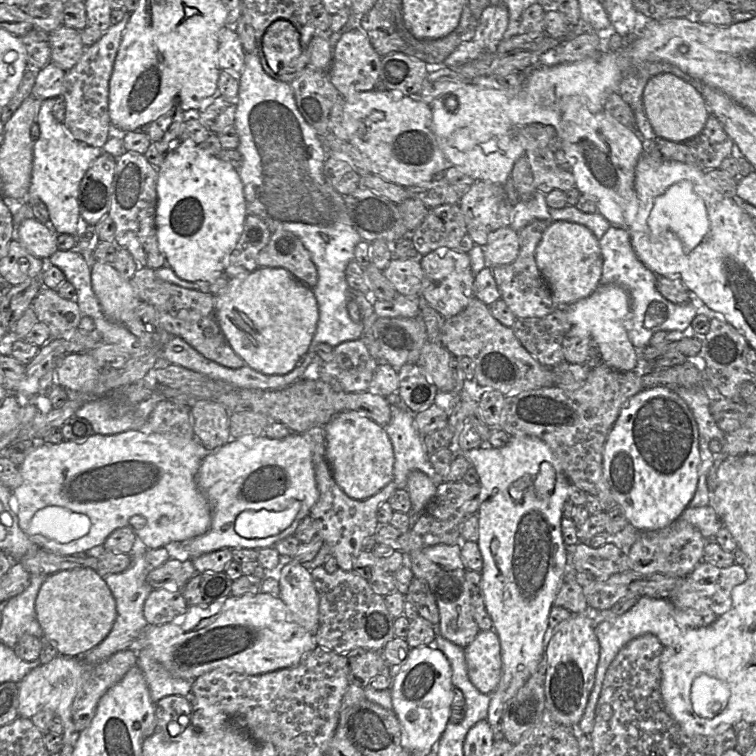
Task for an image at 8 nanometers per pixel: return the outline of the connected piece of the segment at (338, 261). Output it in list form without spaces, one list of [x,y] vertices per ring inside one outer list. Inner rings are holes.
[[[257,53],[245,55],[244,68],[239,74],[234,126],[240,139],[236,149],[242,156],[242,165],[238,173],[243,183],[247,214],[260,217],[269,227],[271,234],[284,230],[297,236],[309,251],[318,272],[318,281],[313,288],[318,304],[318,324],[309,349],[291,372],[277,375],[277,380],[267,381],[267,383],[282,383],[283,389],[303,378],[308,365],[314,359],[318,344],[326,343],[336,347],[343,342],[361,339],[362,323],[354,322],[347,311],[350,288],[346,282],[345,270],[349,262],[354,259],[355,247],[362,238],[348,214],[344,196],[338,193],[325,178],[323,169],[328,151],[322,139],[300,113],[290,83],[266,74]]]

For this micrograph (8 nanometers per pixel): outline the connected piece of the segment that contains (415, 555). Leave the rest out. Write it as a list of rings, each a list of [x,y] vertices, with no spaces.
[[[439,544],[412,551],[406,556],[414,577],[425,581],[435,597],[439,610],[438,630],[443,638],[462,648],[467,647],[480,629],[473,617],[471,591],[465,580],[466,568],[461,558],[461,546]]]

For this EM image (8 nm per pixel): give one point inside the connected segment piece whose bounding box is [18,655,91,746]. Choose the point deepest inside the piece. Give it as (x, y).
(54, 686)

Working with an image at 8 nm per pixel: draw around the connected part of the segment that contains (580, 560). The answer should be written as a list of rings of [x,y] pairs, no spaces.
[[[579,541],[569,548],[569,569],[589,570],[597,580],[605,581],[613,574],[630,570],[630,562],[628,553],[614,543],[592,548]]]

